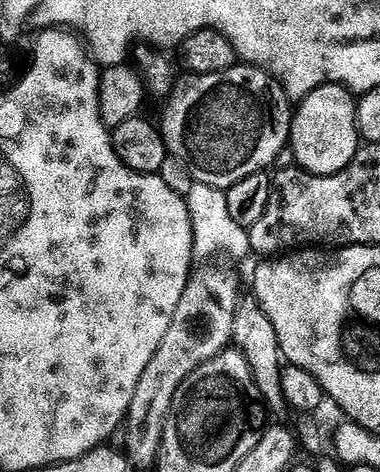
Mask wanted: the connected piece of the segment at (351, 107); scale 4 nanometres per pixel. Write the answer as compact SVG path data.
M324 84L307 93L296 105L288 125L291 152L304 171L315 176L333 176L357 157L357 100L343 84Z

